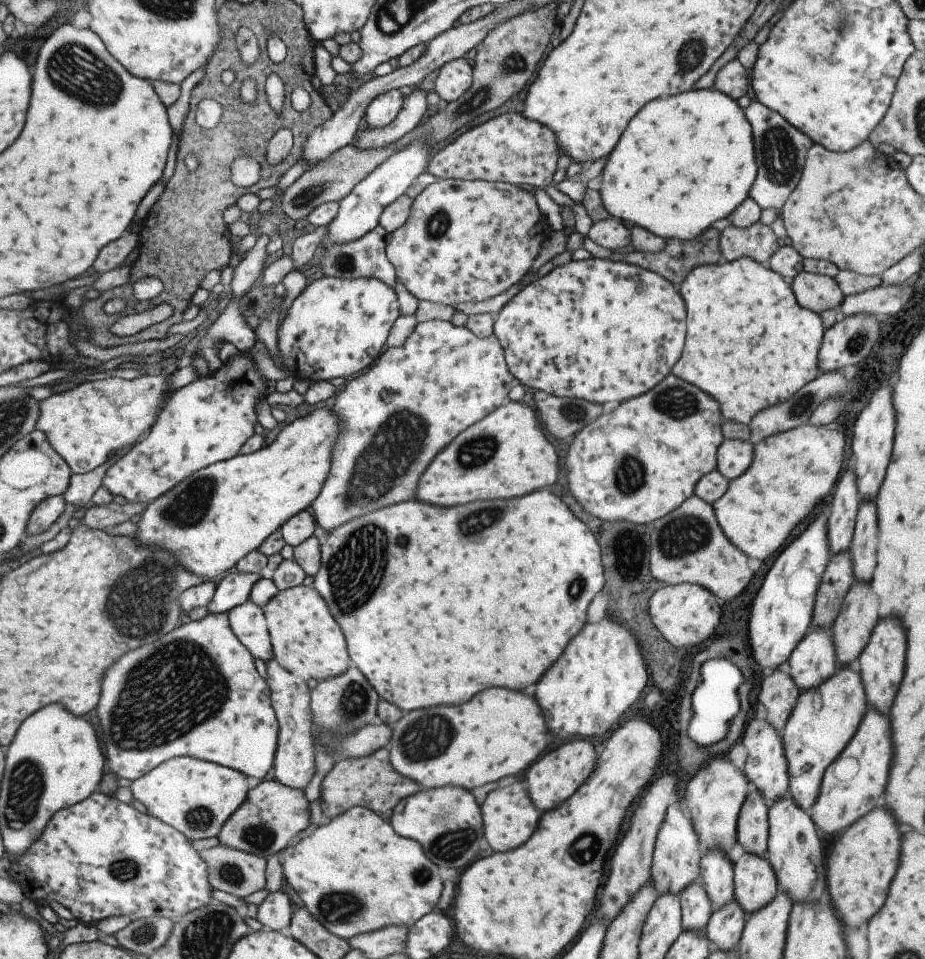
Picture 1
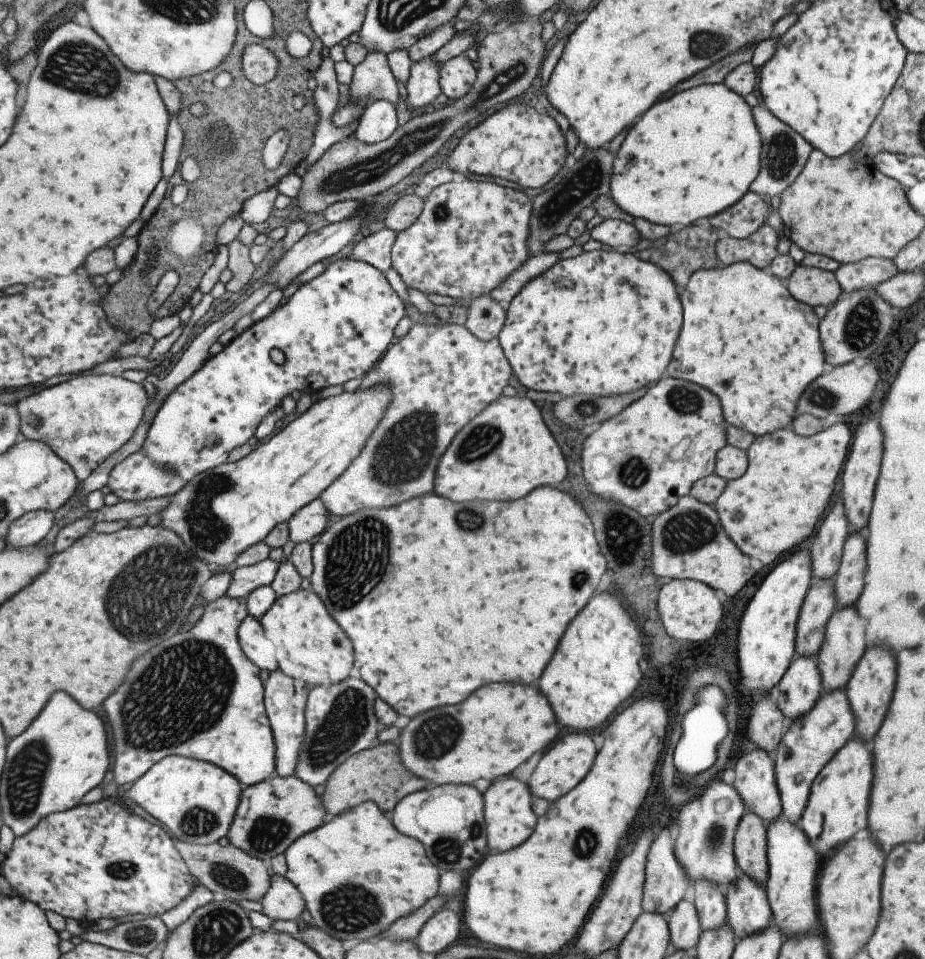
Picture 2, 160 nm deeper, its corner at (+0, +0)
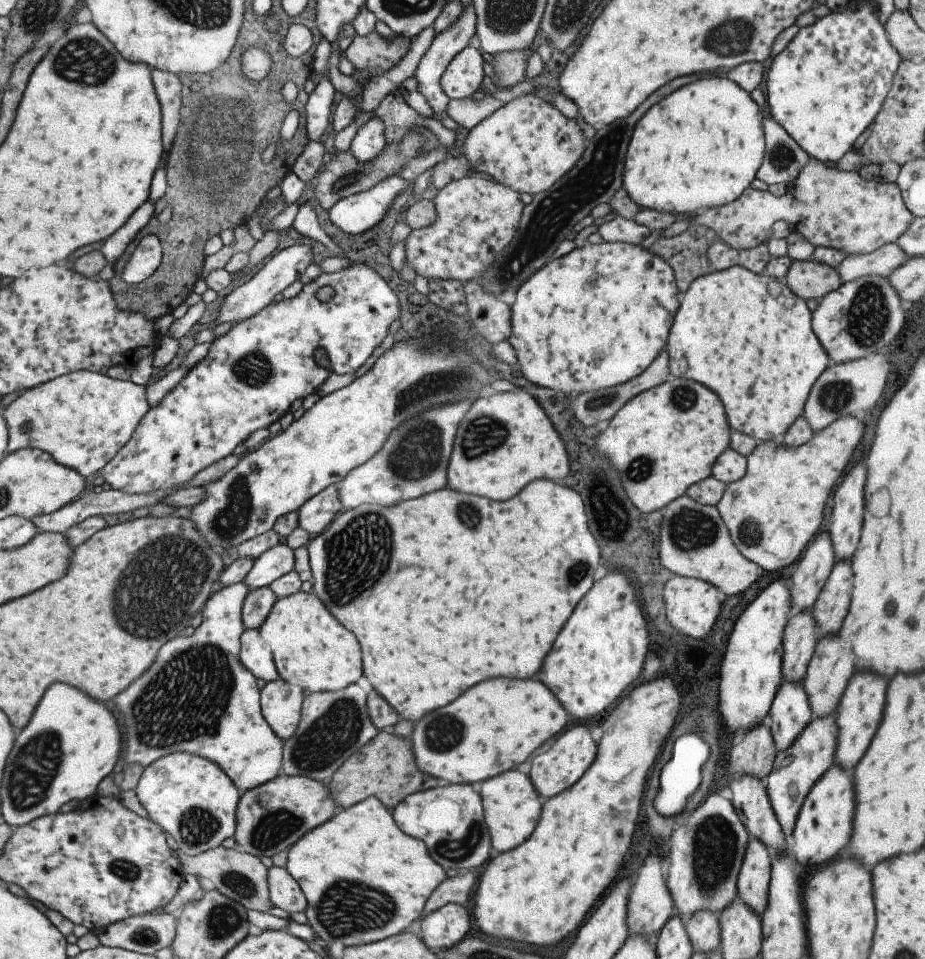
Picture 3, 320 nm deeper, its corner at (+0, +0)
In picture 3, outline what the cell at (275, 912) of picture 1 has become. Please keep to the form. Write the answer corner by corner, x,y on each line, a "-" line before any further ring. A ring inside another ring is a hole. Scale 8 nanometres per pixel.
271,865
266,869
266,881
268,897
273,907
285,910
289,916
291,913
304,912
306,900
299,885
289,876
285,867

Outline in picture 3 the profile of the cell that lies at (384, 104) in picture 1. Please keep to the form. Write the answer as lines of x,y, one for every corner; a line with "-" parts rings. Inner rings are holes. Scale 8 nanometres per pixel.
373,116
356,130
348,148
356,161
367,162
379,156
385,147
384,127
378,117

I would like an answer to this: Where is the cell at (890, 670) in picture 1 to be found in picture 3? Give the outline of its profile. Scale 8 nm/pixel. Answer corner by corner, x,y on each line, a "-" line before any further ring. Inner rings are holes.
854,672
841,695
835,712
833,712
837,734
833,762
840,769
853,768
855,762
863,756
871,736
875,734
885,702
885,680
873,673

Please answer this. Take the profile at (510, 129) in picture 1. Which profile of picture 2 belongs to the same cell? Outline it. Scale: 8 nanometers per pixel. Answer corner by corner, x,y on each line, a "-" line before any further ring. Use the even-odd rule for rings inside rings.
507,104
464,134
443,165
449,167
452,172
457,171
469,177
485,174
485,176
493,176
493,178
497,176
509,180
525,188
541,188
559,172
568,154
564,135
561,134
557,123
545,112
537,114
535,111
524,104

